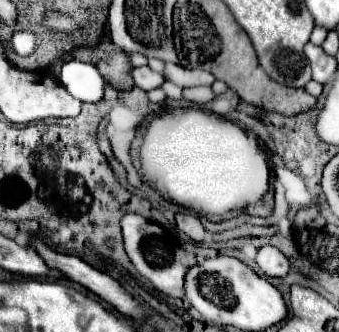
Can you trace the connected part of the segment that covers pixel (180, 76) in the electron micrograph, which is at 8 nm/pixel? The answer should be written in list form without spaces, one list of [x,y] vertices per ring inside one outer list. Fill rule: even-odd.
[[[166,64],[166,78],[182,88],[190,86],[212,86],[214,84],[214,74],[200,70],[200,68],[188,69],[178,64]]]

